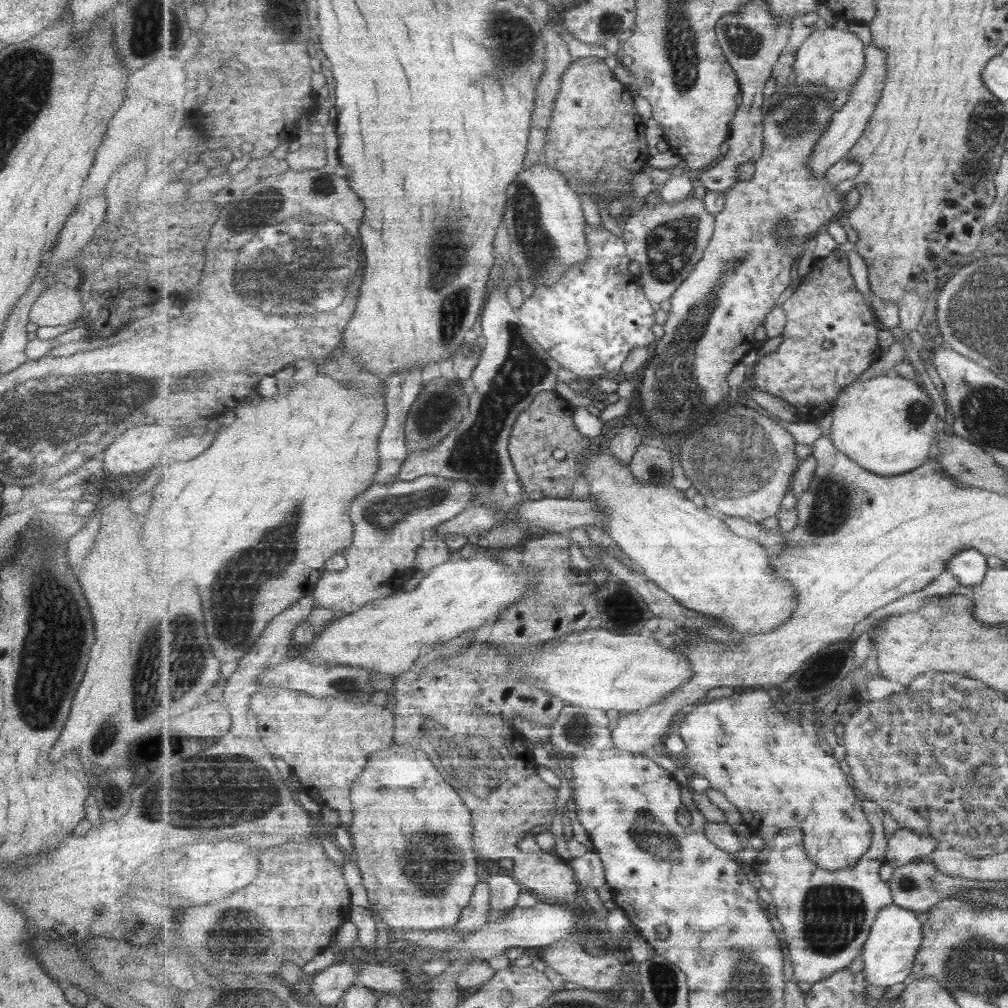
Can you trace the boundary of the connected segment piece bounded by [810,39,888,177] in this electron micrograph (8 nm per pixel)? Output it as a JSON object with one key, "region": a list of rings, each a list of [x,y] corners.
{"region":[[[872,39],[869,45],[865,46],[865,51],[866,67],[858,83],[849,92],[849,99],[842,109],[834,114],[830,127],[827,127],[827,130],[822,134],[819,142],[815,145],[814,154],[810,156],[811,170],[815,173],[815,177],[823,177],[833,165],[848,156],[848,152],[863,136],[870,118],[881,100],[882,92],[885,88],[888,52],[884,48],[877,46]]]}

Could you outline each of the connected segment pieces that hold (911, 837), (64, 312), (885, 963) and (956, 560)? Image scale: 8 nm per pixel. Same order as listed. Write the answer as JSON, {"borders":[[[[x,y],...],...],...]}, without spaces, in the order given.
{"borders":[[[[899,828],[889,836],[889,848],[886,864],[894,868],[905,866],[915,861],[929,859],[940,845],[936,838],[921,836],[912,828]]],[[[55,282],[47,286],[31,305],[28,321],[39,326],[62,326],[81,317],[80,294],[77,289]]],[[[895,903],[883,907],[861,956],[869,984],[889,988],[903,982],[912,973],[915,957],[923,944],[923,937],[923,924],[915,911]]],[[[964,548],[956,552],[948,564],[948,570],[963,586],[975,586],[985,576],[988,566],[985,557],[977,550]]]]}

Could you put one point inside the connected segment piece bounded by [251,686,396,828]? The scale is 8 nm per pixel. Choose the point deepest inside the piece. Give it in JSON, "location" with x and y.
{"location":[326,742]}

